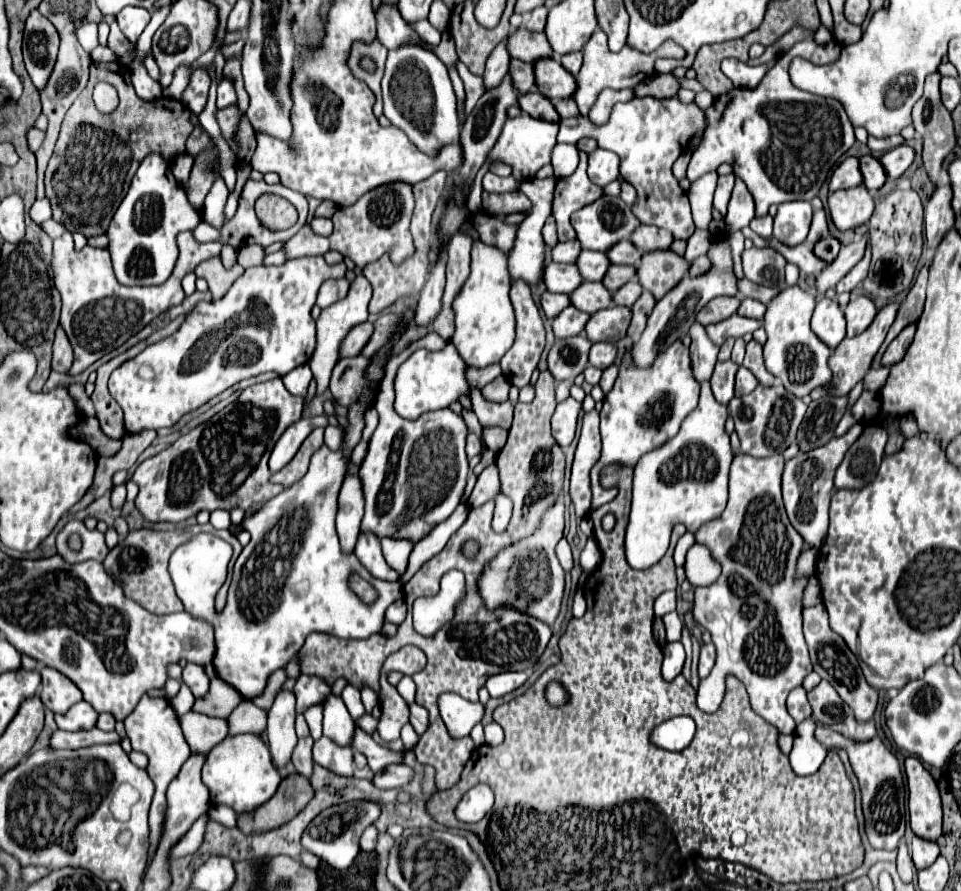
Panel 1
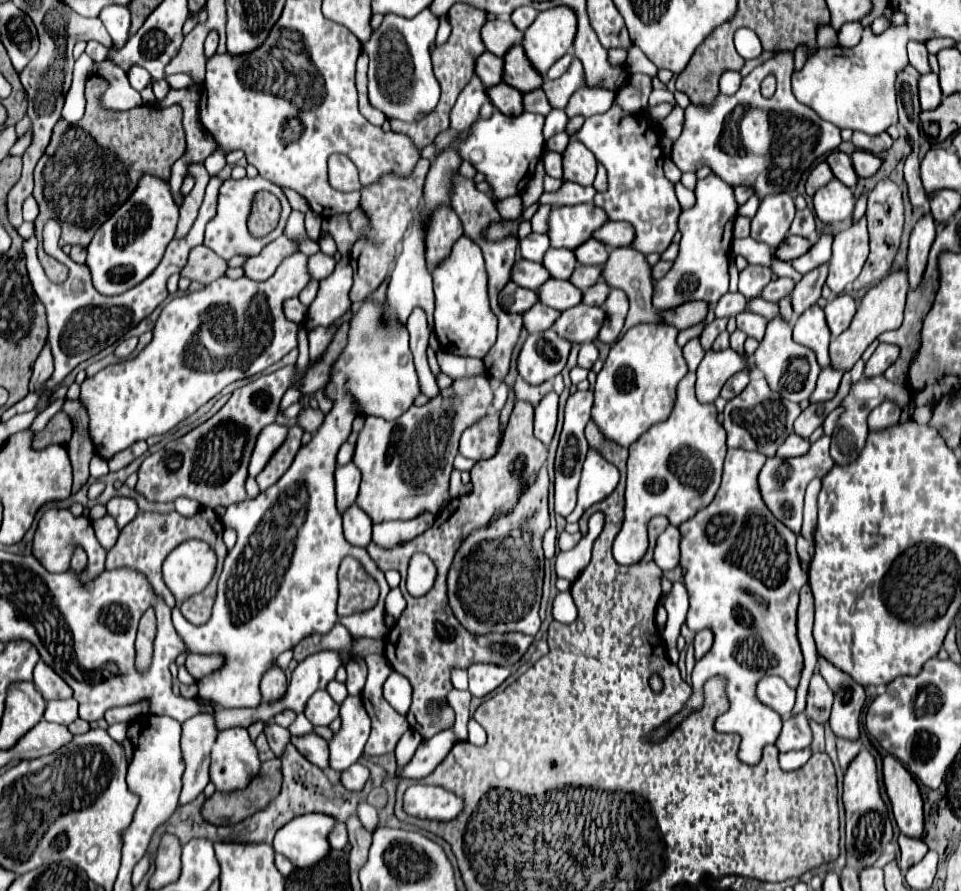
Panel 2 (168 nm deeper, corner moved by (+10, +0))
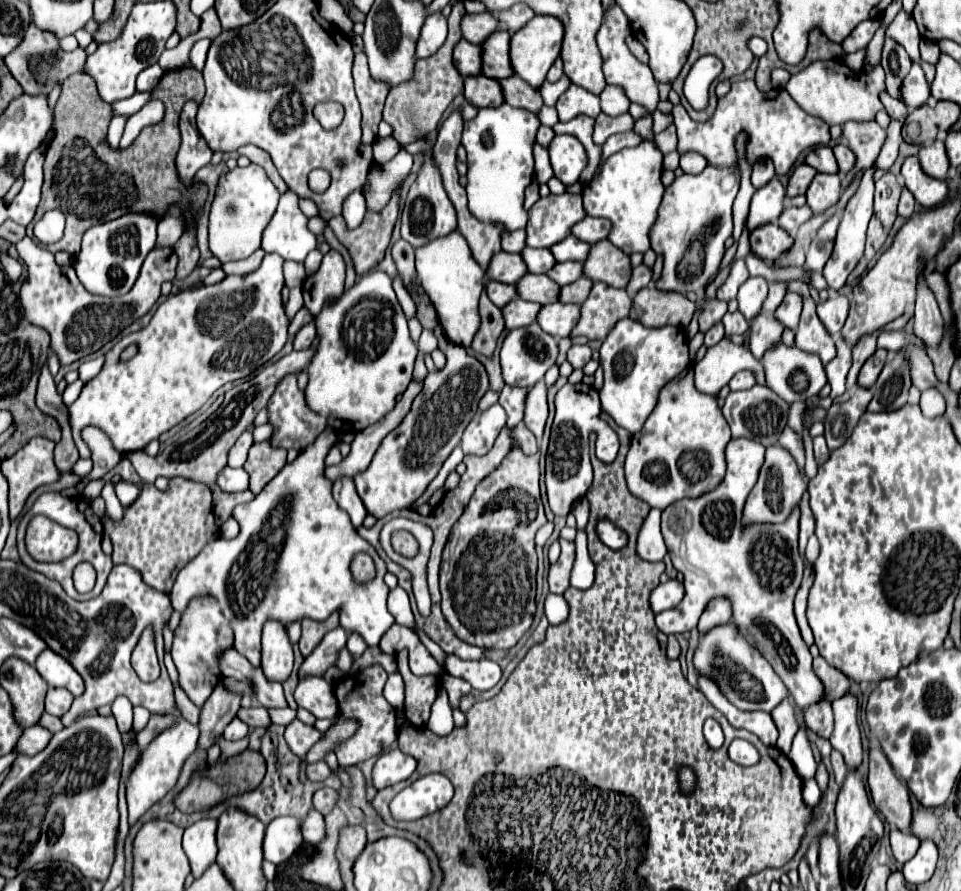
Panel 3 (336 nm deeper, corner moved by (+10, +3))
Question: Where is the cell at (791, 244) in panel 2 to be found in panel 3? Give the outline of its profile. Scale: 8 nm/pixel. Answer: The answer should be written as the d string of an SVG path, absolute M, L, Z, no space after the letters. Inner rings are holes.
M765 224L751 230L749 244L751 244L751 254L771 262L777 260L783 254L783 250L787 250L787 246L793 246L793 238L777 224Z

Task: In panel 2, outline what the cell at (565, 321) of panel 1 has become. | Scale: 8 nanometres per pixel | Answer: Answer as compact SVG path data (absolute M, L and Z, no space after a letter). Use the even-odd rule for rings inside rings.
M539 303L539 305L535 305L535 309L529 309L527 313L523 313L523 327L529 333L541 333L541 331L551 329L559 317L561 317L561 313L557 309L551 309L551 307Z

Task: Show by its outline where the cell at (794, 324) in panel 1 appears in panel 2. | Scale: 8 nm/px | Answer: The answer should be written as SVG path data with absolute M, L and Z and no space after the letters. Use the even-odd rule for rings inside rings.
M779 315L767 323L765 337L755 351L755 365L757 365L757 369L763 371L771 389L775 389L777 393L781 393L783 397L787 397L789 401L795 401L795 403L809 399L809 395L813 393L813 389L817 385L817 377L821 373L815 353L811 353L809 347L793 341L791 325L787 321L783 321Z

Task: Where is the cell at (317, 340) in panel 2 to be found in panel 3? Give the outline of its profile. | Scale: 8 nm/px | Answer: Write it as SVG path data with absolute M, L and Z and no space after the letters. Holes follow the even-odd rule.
M309 322L309 324L305 324L295 334L295 338L293 338L293 350L307 350L313 340L315 340L315 324Z

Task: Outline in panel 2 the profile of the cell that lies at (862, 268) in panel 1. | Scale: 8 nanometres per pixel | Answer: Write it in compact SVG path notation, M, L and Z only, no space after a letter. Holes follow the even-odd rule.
M861 219L845 231L839 231L833 241L833 257L829 263L829 289L839 295L849 283L853 283L869 255L869 237L867 223Z

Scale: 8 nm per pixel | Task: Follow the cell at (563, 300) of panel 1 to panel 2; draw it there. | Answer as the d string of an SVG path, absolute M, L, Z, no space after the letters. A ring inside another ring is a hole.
M509 283L503 293L499 295L499 303L503 305L503 309L507 309L509 313L525 313L527 309L531 309L535 303L539 301L537 291L531 289L523 289L515 283Z

